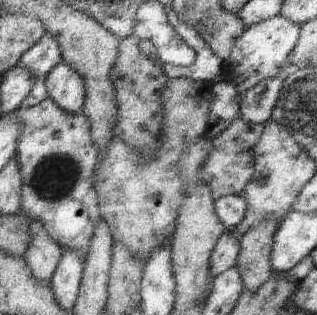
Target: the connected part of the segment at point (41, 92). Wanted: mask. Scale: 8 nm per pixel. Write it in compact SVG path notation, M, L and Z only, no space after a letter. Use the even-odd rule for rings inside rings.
M45 33L39 42L21 55L19 65L28 68L30 75L34 76L33 88L21 105L32 107L48 98L46 76L61 62L63 60L60 48L51 33Z

